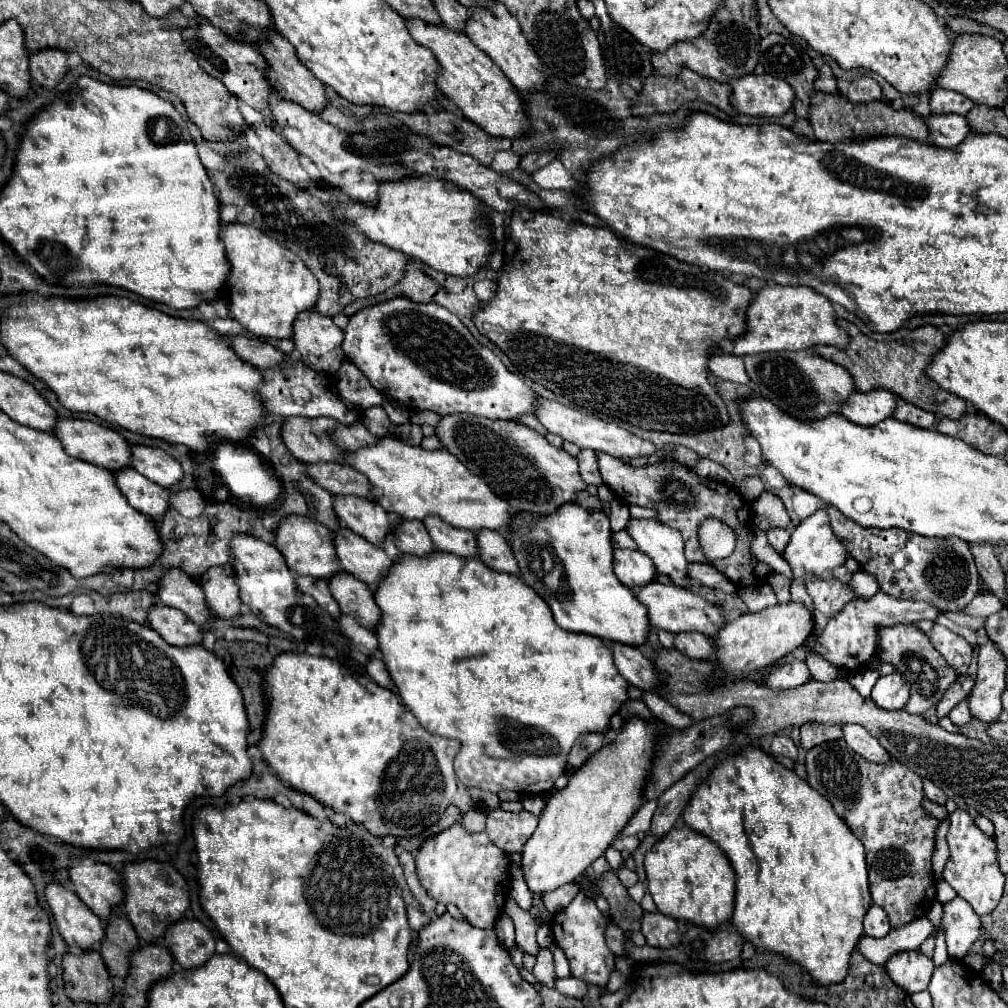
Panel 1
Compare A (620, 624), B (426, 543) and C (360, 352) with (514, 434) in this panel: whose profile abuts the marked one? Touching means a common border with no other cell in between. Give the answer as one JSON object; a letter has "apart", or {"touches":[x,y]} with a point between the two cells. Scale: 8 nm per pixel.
{"A":{"touches":[547,514]},"B":"apart","C":{"touches":[478,415]}}

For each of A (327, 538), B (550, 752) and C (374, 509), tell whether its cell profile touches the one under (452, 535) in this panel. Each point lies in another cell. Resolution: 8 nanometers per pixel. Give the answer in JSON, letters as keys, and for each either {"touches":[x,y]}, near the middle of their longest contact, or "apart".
{"A":"apart","B":{"touches":[457,555]},"C":"apart"}

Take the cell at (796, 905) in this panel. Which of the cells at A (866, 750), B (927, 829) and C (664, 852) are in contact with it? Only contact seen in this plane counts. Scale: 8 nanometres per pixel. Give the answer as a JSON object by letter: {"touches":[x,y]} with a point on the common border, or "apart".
{"A":"apart","B":{"touches":[850,830]},"C":{"touches":[726,858]}}

